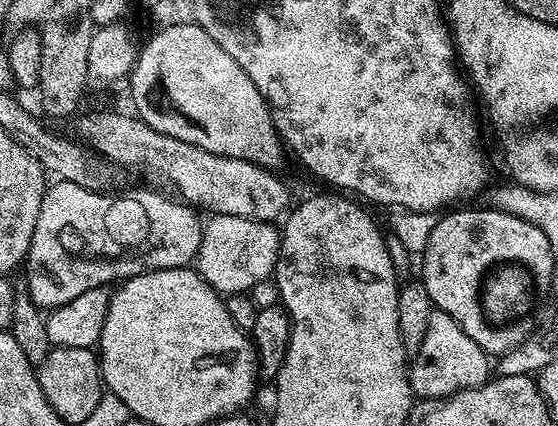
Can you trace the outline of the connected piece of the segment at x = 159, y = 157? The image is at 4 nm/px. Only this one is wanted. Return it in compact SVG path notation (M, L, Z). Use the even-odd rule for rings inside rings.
M113 110L89 114L78 120L77 130L90 147L97 149L94 151L100 157L123 168L135 166L170 182L182 194L178 195L198 211L276 223L290 209L289 190L283 179L276 178L274 171L247 160L212 154L195 144L187 144L187 140L175 140L175 136L155 132L155 128L129 114L116 114Z

